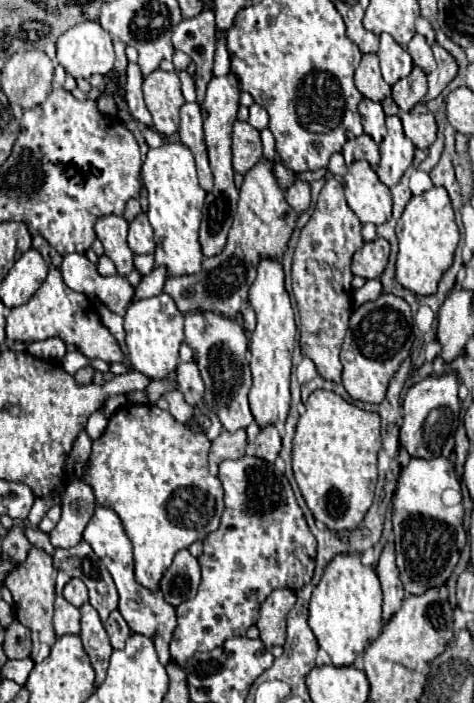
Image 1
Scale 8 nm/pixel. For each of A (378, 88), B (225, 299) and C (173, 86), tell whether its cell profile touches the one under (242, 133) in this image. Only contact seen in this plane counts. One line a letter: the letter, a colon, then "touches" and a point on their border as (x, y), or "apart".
A: apart
B: touches (252, 166)
C: apart

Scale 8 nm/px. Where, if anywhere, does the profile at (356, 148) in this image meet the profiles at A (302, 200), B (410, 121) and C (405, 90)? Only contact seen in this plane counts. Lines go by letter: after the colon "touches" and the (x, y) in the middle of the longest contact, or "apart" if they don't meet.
A: apart
B: apart
C: apart

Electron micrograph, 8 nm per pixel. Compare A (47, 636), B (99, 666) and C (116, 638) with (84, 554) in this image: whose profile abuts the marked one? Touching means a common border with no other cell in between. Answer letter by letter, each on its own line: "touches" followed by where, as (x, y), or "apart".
A: touches (53, 563)
B: touches (96, 611)
C: touches (109, 614)

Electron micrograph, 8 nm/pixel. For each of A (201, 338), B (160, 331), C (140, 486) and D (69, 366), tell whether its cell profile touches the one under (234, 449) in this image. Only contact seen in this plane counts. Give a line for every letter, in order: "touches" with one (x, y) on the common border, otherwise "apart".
A: touches (235, 431)
B: apart
C: touches (208, 461)
D: apart

